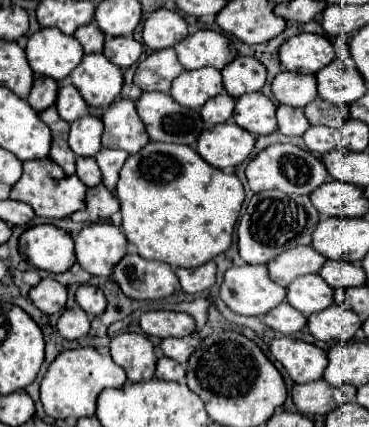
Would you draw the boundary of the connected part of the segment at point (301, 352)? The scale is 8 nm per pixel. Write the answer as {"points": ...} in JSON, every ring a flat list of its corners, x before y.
{"points":[[289,336,275,338,271,342,271,354,277,362,281,362,281,366,297,384,319,380,327,368,325,350,303,340,293,340]]}

